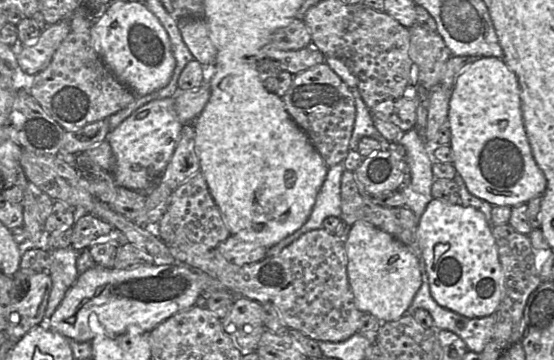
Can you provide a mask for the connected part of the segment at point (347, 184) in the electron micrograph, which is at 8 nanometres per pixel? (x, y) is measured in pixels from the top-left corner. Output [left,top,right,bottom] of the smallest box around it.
[341,170,421,255]

